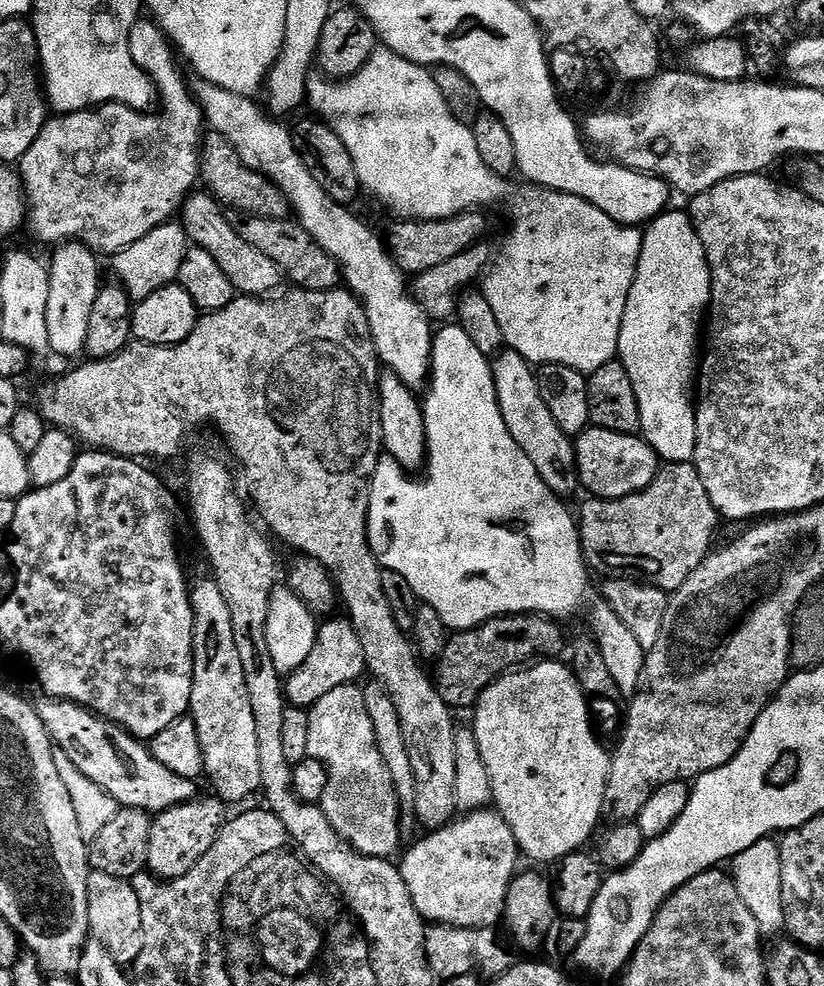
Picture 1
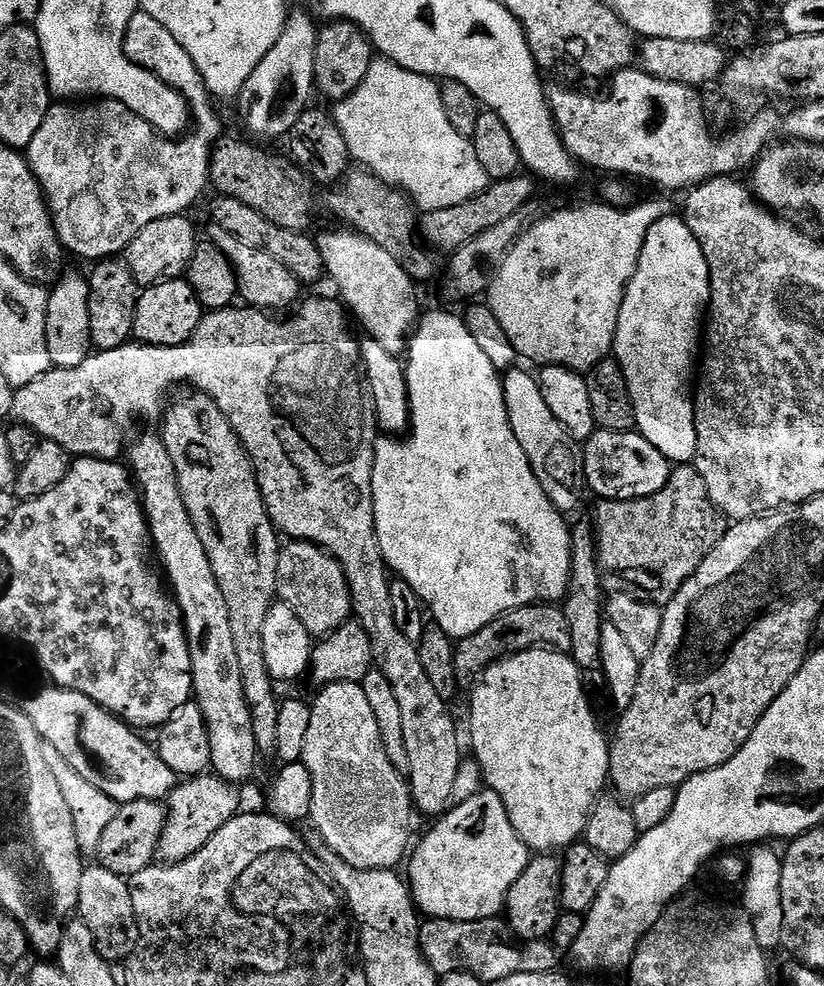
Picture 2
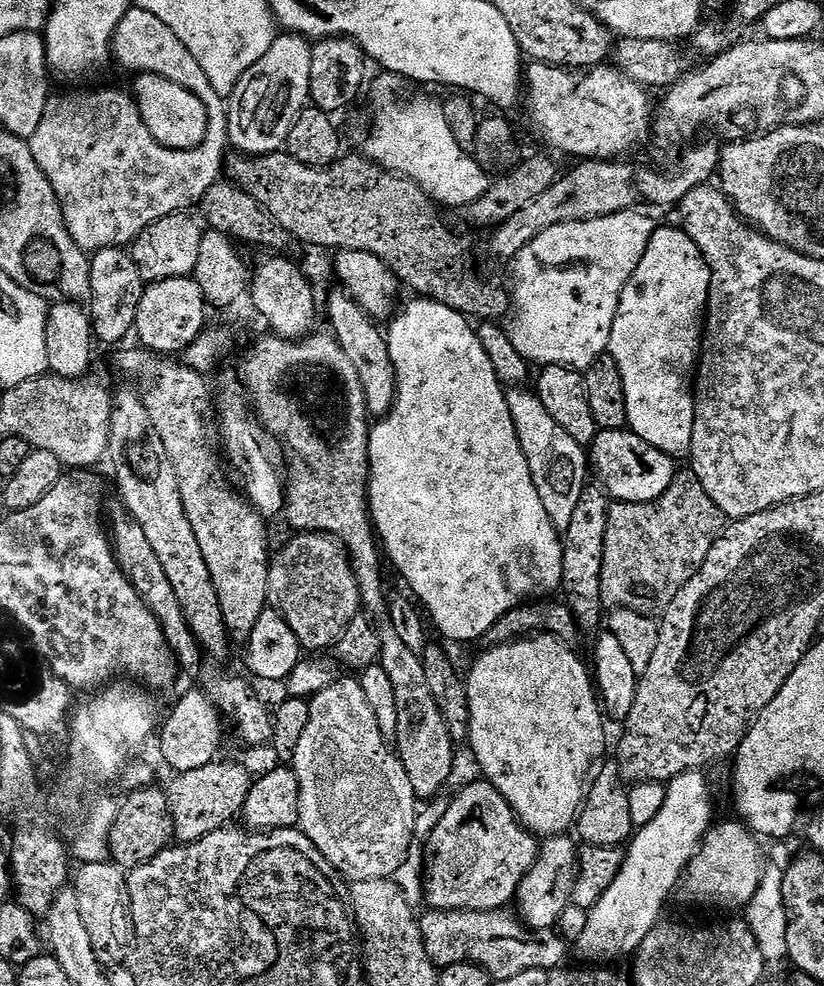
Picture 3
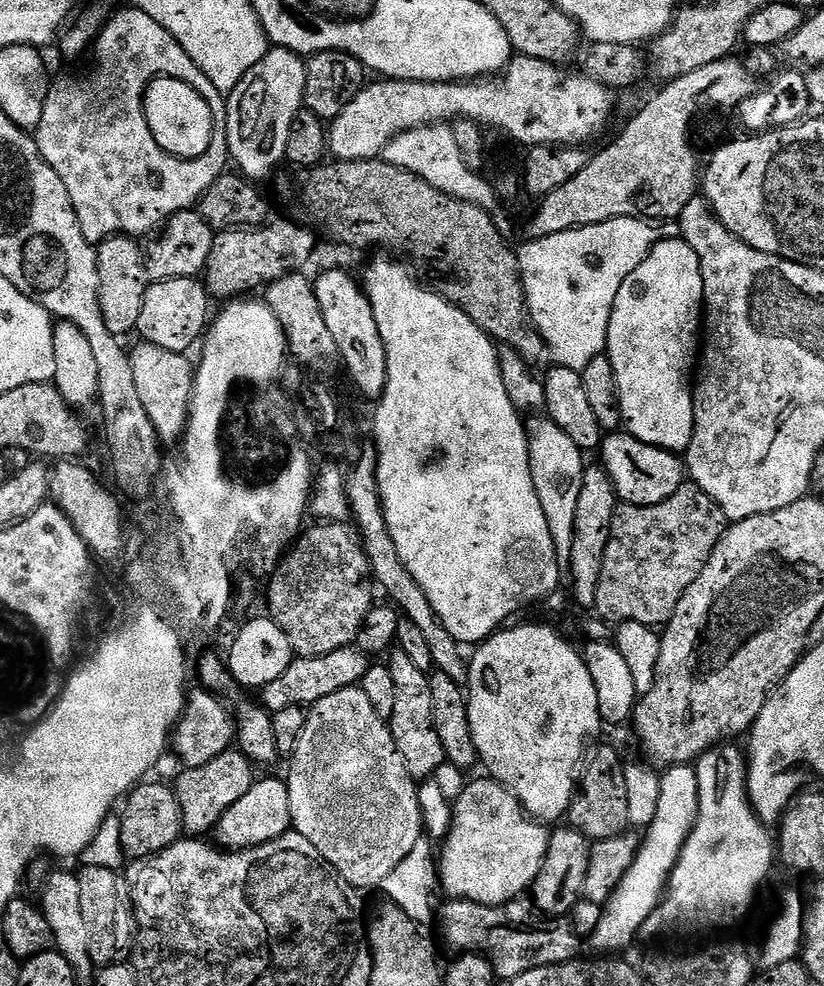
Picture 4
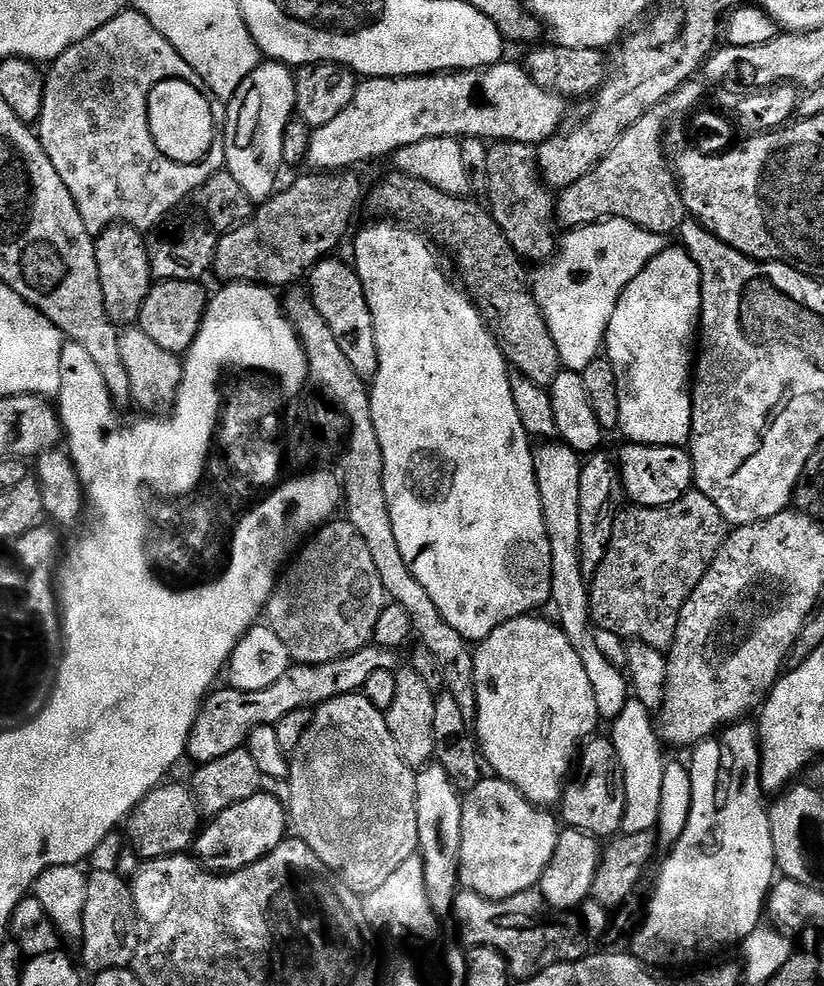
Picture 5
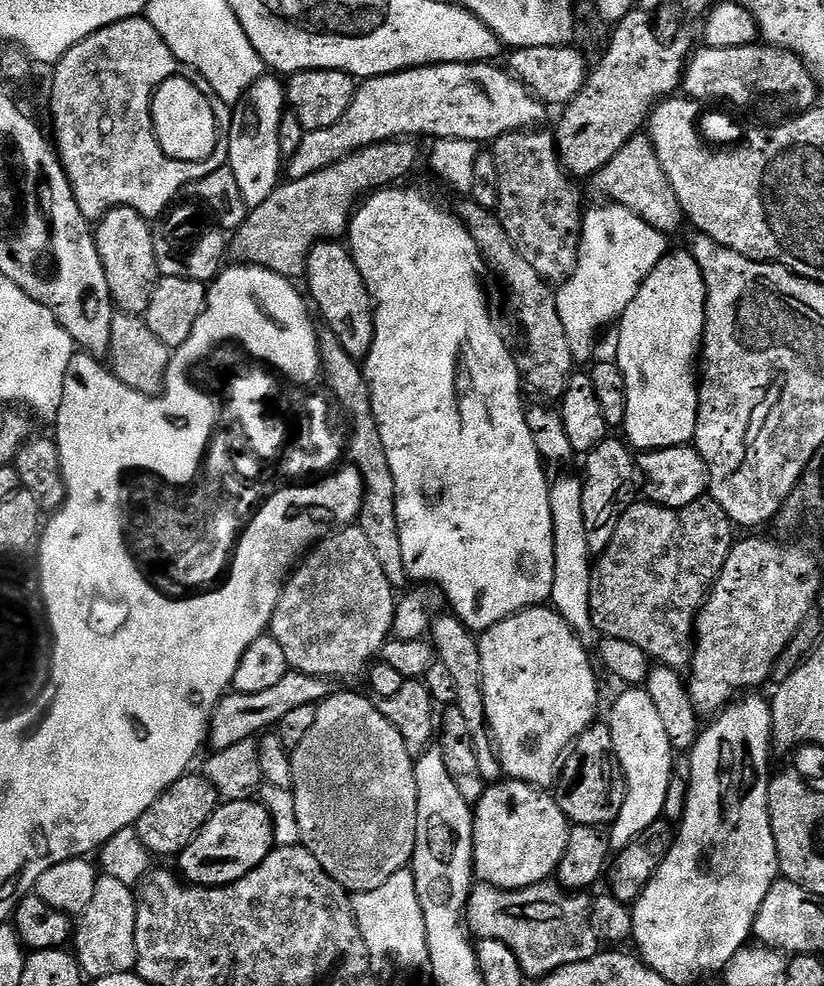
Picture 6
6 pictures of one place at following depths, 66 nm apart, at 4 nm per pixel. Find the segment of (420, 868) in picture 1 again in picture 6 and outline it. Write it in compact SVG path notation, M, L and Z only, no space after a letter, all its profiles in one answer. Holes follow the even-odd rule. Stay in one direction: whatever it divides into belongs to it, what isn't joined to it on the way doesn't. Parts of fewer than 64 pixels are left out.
M501 779L487 785L482 798L474 806L472 814L474 826L474 854L472 866L477 881L495 888L529 888L535 884L545 883L555 873L562 862L562 854L566 854L566 846L570 842L572 828L562 814L562 806L558 806L555 795L543 788L535 788L521 780Z

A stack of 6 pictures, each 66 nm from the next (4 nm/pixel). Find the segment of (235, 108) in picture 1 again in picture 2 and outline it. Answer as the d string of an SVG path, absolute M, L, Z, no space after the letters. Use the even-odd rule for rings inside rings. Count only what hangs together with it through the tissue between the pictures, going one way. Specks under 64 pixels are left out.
M340 231L344 232L324 232L315 237L327 279L332 279L345 309L355 319L356 316L360 319L361 326L368 331L365 333L390 354L399 357L407 349L422 316L420 304L416 301L417 281L411 280L396 259L361 232Z

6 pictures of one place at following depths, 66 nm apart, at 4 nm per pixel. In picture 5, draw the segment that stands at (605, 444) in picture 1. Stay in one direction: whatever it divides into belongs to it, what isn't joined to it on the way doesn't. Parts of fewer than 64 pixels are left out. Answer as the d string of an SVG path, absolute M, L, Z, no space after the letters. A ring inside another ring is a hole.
M624 442L618 455L618 467L625 497L642 508L665 508L694 488L692 457L680 446L658 448L651 444Z

